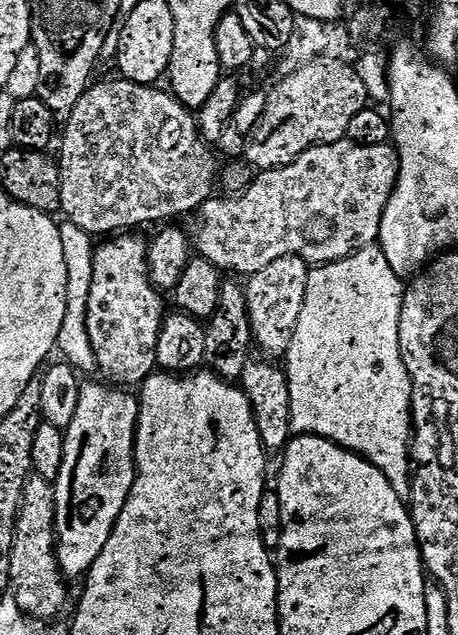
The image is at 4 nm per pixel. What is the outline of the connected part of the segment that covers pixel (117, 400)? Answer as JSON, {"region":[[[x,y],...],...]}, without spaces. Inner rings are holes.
{"region":[[[82,383],[76,417],[72,417],[72,425],[64,428],[64,465],[60,467],[60,477],[53,480],[58,564],[62,566],[62,574],[67,577],[85,576],[96,557],[104,553],[104,545],[108,545],[108,537],[112,537],[112,529],[134,484],[134,445],[138,438],[140,399],[129,390],[102,383]]]}

